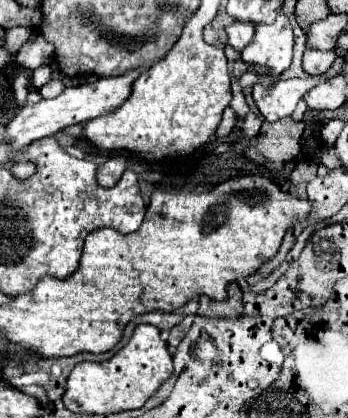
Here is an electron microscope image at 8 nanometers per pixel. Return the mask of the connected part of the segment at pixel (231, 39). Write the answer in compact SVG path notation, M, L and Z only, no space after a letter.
M234 22L232 26L226 28L226 32L228 32L228 44L236 52L242 52L244 46L248 46L248 42L252 42L254 38L254 26L244 24L244 22Z

